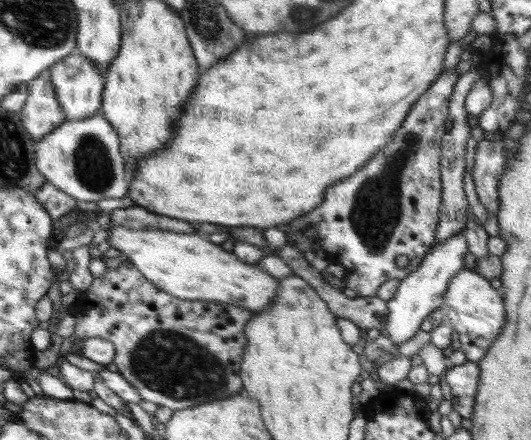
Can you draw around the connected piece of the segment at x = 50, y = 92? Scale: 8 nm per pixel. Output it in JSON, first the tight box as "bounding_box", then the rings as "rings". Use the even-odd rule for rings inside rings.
{"bounding_box":[18,71,67,143],"rings":[[[45,71],[26,85],[28,96],[23,109],[18,111],[34,143],[40,142],[40,139],[67,120],[50,75],[49,71]]]}

